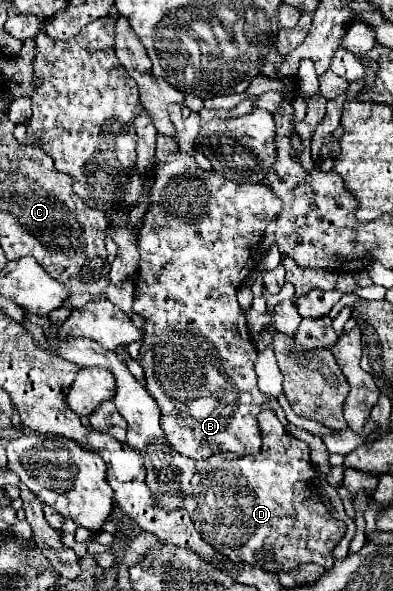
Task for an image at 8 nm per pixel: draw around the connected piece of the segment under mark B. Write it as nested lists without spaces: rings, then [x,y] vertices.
[[[172,104],[168,112],[176,126],[180,154],[170,156],[164,164],[158,164],[152,186],[152,206],[144,216],[144,226],[138,238],[140,266],[132,310],[146,318],[138,364],[144,368],[146,390],[162,410],[162,430],[176,452],[196,462],[204,456],[212,456],[206,454],[208,448],[214,450],[214,454],[258,454],[262,450],[258,414],[272,410],[284,428],[288,426],[288,420],[278,400],[264,398],[256,386],[254,362],[258,350],[248,330],[244,310],[236,300],[236,292],[258,268],[260,242],[264,238],[266,226],[280,212],[280,200],[272,194],[272,190],[268,190],[266,184],[240,184],[216,172],[198,168],[194,160],[194,140],[202,128],[198,114],[192,112],[184,120],[180,104]]]

